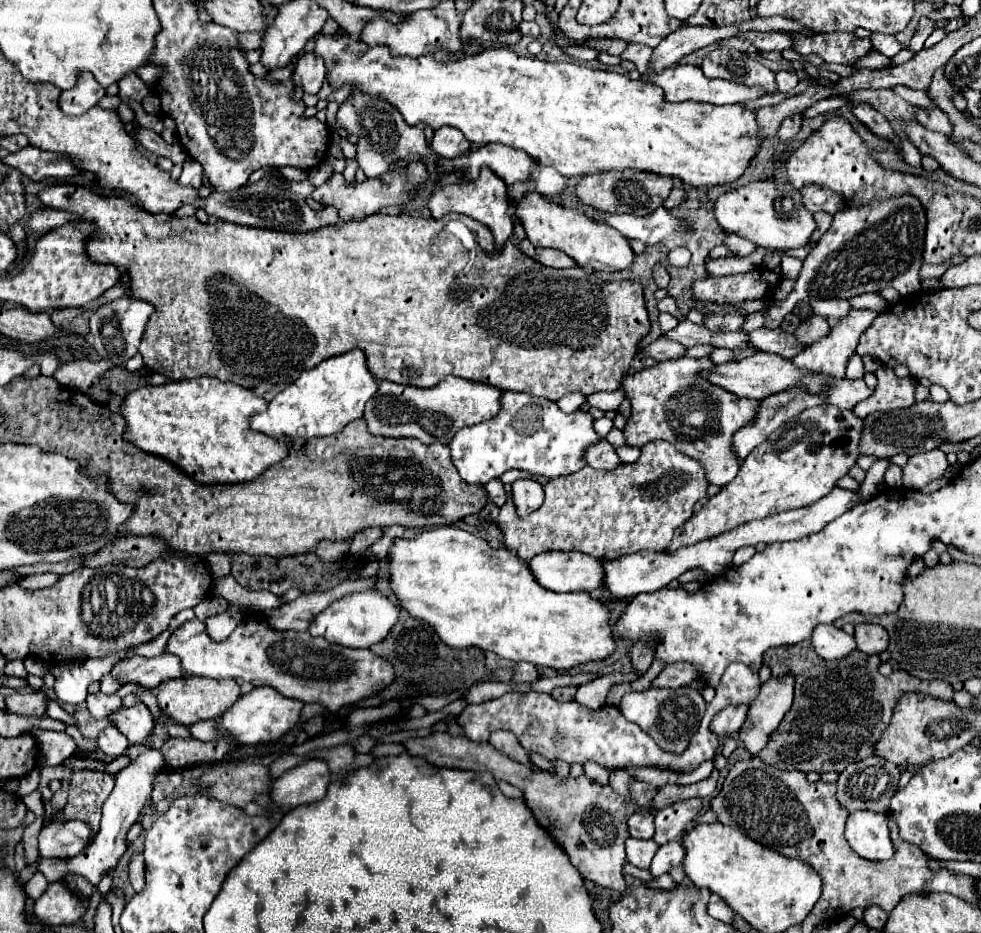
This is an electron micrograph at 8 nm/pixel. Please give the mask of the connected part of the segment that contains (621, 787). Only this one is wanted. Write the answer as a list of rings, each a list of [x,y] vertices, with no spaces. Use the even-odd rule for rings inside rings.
[[[617,769],[610,772],[609,784],[625,798],[626,802],[630,802],[630,789],[628,788],[631,781],[635,780],[628,772]],[[615,771],[615,772],[614,772]]]

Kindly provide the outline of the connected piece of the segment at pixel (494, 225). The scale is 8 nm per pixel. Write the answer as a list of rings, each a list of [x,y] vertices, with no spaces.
[[[488,166],[480,168],[480,176],[474,182],[458,182],[458,184],[448,184],[448,186],[436,186],[430,194],[428,202],[432,210],[432,218],[442,218],[446,212],[460,212],[466,214],[484,226],[488,226],[494,234],[496,246],[504,246],[504,242],[512,236],[512,216],[508,214],[510,202],[508,202],[508,192],[506,184],[500,176],[496,176]]]

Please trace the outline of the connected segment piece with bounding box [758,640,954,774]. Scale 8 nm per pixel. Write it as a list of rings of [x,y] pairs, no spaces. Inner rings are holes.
[[[810,640],[798,646],[772,648],[764,654],[764,662],[772,670],[772,676],[792,672],[796,678],[794,706],[786,712],[780,726],[770,734],[766,748],[758,754],[762,762],[788,772],[842,772],[850,762],[872,756],[876,734],[882,734],[888,726],[888,706],[896,706],[906,690],[924,692],[942,700],[952,700],[954,693],[948,682],[922,682],[902,670],[882,676],[878,672],[878,656],[866,656],[858,650],[842,660],[826,662],[814,652]]]

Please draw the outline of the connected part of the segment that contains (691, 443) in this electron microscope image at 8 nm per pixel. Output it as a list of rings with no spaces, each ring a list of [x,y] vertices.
[[[684,356],[626,376],[620,388],[632,402],[632,416],[628,418],[624,438],[628,446],[638,448],[654,440],[666,440],[704,466],[708,484],[726,486],[736,478],[740,468],[732,438],[740,428],[754,424],[760,402],[740,398],[700,376],[700,372],[708,368],[714,368],[710,358]]]

